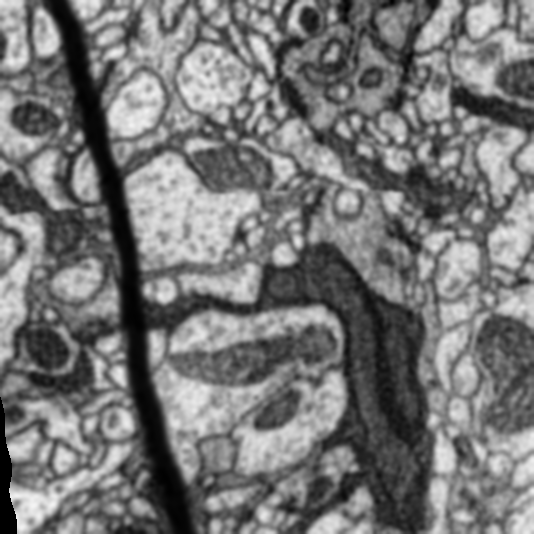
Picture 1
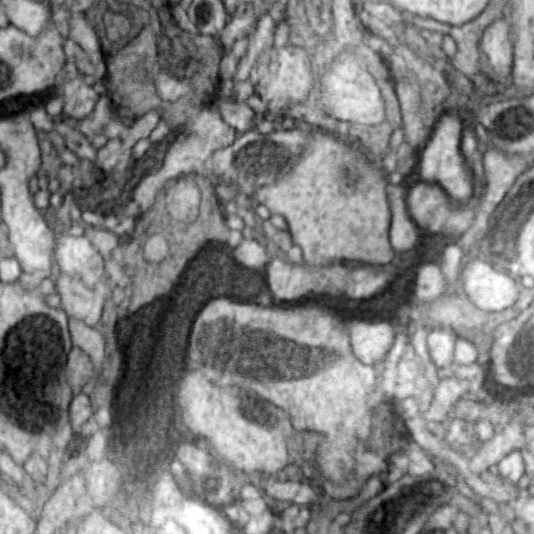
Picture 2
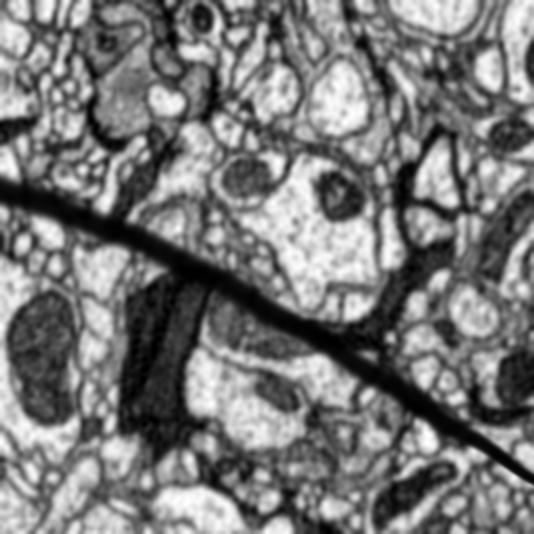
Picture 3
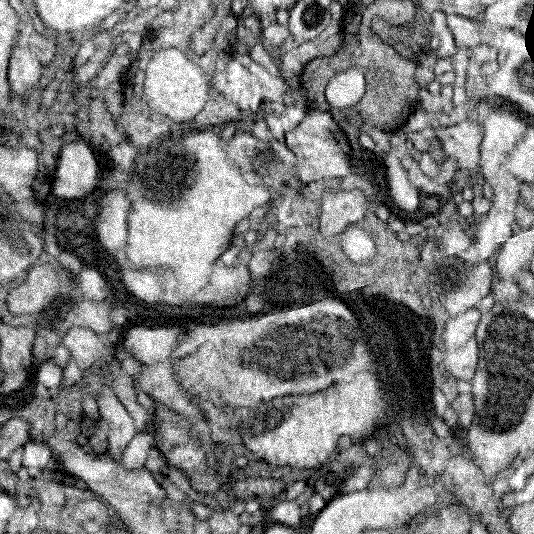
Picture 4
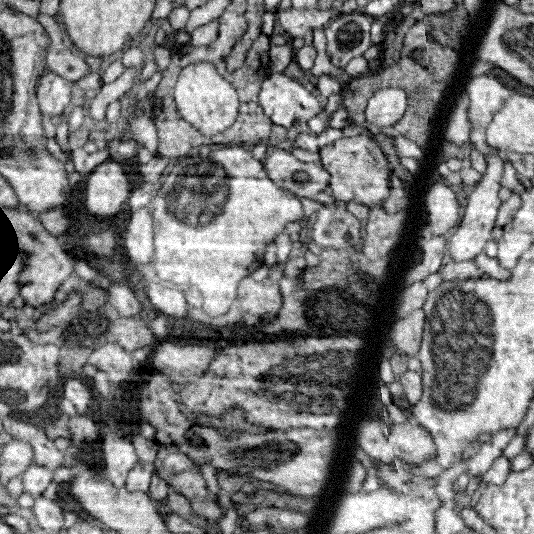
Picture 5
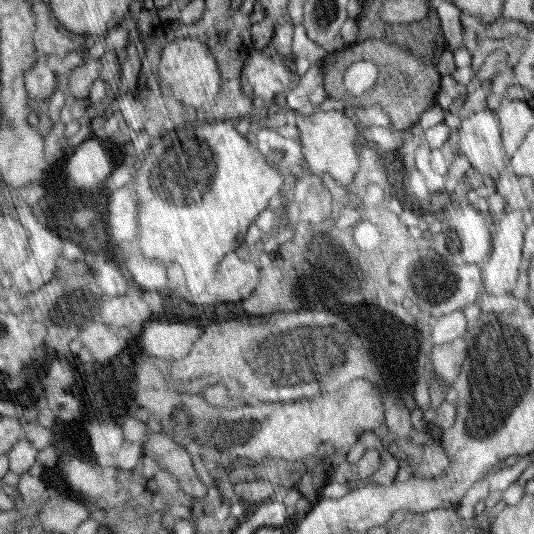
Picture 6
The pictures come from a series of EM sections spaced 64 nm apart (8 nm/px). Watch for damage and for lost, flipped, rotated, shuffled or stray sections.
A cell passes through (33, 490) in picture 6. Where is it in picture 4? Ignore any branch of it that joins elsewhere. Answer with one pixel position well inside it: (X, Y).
(52, 500)

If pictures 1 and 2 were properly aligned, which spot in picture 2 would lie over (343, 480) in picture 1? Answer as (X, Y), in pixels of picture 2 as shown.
(185, 475)

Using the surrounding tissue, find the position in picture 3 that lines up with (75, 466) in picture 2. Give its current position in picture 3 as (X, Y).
(81, 454)

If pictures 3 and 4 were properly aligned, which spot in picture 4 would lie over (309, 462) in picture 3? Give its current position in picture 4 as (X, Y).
(250, 480)

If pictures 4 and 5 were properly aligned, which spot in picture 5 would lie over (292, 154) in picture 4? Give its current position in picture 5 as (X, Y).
(329, 174)

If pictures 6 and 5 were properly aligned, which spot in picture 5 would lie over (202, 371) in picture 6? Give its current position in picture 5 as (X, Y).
(219, 393)

